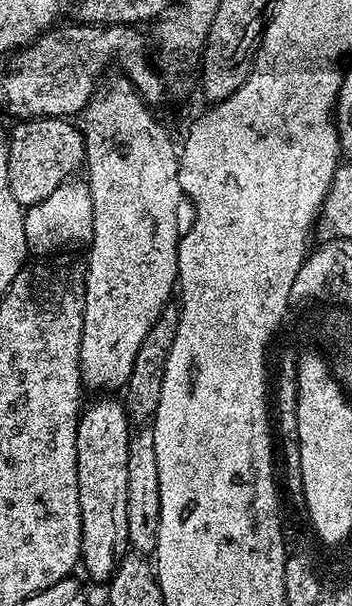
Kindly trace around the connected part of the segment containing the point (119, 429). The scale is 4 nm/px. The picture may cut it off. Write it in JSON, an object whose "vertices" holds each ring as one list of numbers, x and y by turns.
{"vertices":[[119,399,96,400,80,413,80,421,76,427,78,506,82,514,80,559,82,568,101,582,112,579,116,568,130,552,126,522,126,458,129,435,128,410]]}

